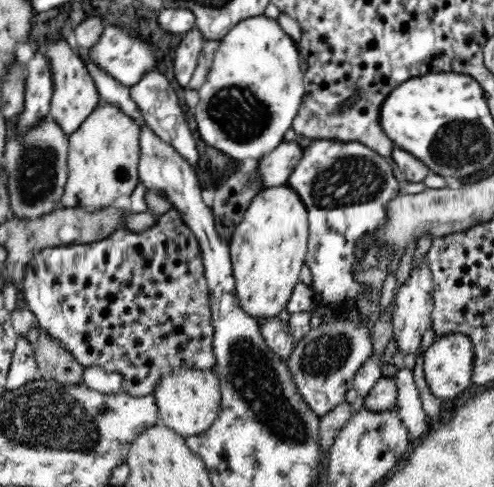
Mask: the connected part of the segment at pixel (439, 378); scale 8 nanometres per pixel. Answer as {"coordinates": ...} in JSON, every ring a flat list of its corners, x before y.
{"coordinates":[[451,332,436,336,432,344,423,352,423,372,426,383,440,400,454,398,472,384,473,362,474,344,466,333]]}

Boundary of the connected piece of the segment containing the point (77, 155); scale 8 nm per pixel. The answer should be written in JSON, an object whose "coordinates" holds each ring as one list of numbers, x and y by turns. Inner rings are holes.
{"coordinates":[[101,100,99,108,69,136,66,192,62,206,85,209,90,213,112,206,120,196,132,196,139,178,140,129,132,118,120,109]]}

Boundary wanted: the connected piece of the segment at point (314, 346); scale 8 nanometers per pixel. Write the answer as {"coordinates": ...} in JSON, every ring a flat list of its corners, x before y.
{"coordinates":[[332,318,329,323,322,323,317,329,311,329,296,343,285,361,297,391,314,414,321,417,345,401,344,394,352,386,356,372,371,356,372,342,365,319,360,324,355,324,350,320]]}

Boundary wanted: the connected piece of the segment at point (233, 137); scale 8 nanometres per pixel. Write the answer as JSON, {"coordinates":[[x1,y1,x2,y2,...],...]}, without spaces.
{"coordinates":[[265,15,239,22,219,40,206,82,197,90,200,100,193,108,200,137,208,148,216,148,234,160,252,159,259,162,285,141,286,132,293,129,293,120,306,92,297,53,297,45,283,31,278,20]]}

